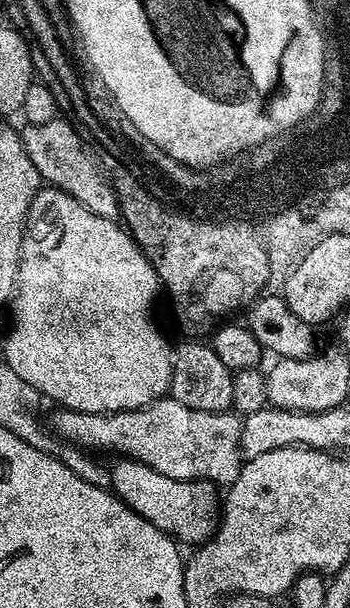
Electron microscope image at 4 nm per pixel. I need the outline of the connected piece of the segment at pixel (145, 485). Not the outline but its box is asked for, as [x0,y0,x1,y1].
[112,458,219,546]

